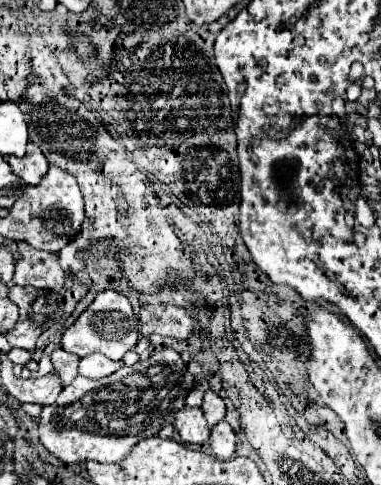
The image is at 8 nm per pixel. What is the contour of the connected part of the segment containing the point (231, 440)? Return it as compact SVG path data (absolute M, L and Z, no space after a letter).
M219 422L211 428L209 446L219 460L229 460L235 454L235 444L237 444L235 430L227 422Z

